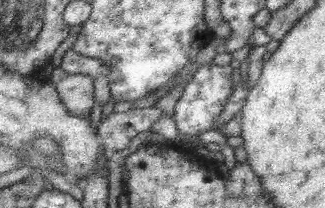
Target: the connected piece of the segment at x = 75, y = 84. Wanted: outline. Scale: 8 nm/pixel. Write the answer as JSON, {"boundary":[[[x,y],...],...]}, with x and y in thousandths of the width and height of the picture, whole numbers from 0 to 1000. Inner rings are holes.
{"boundary":[[[206,356],[172,399],[197,505],[231,553],[265,563],[289,524],[289,380],[280,361]]]}

